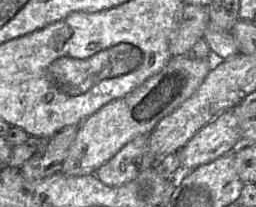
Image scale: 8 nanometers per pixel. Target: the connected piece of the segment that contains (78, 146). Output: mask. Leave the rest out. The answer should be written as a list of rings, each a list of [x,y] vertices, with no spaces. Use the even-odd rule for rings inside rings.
[[[172,56],[159,73],[125,96],[112,100],[81,123],[60,173],[67,176],[95,174],[128,142],[140,135],[150,134],[160,120],[169,116],[197,91],[210,71],[208,59]]]

